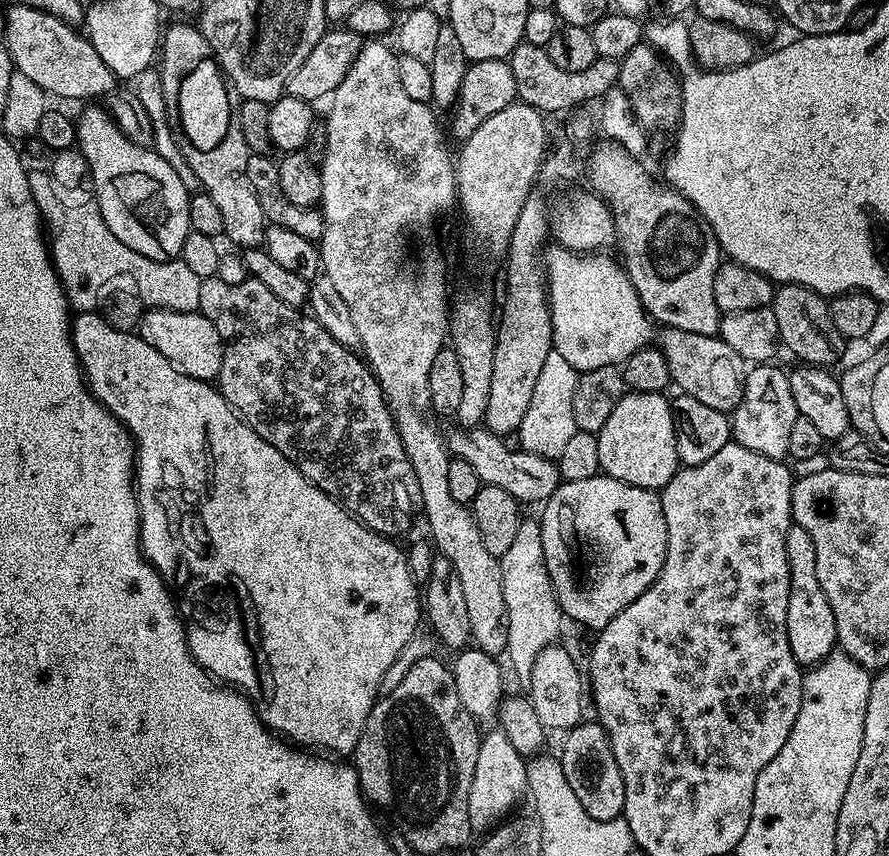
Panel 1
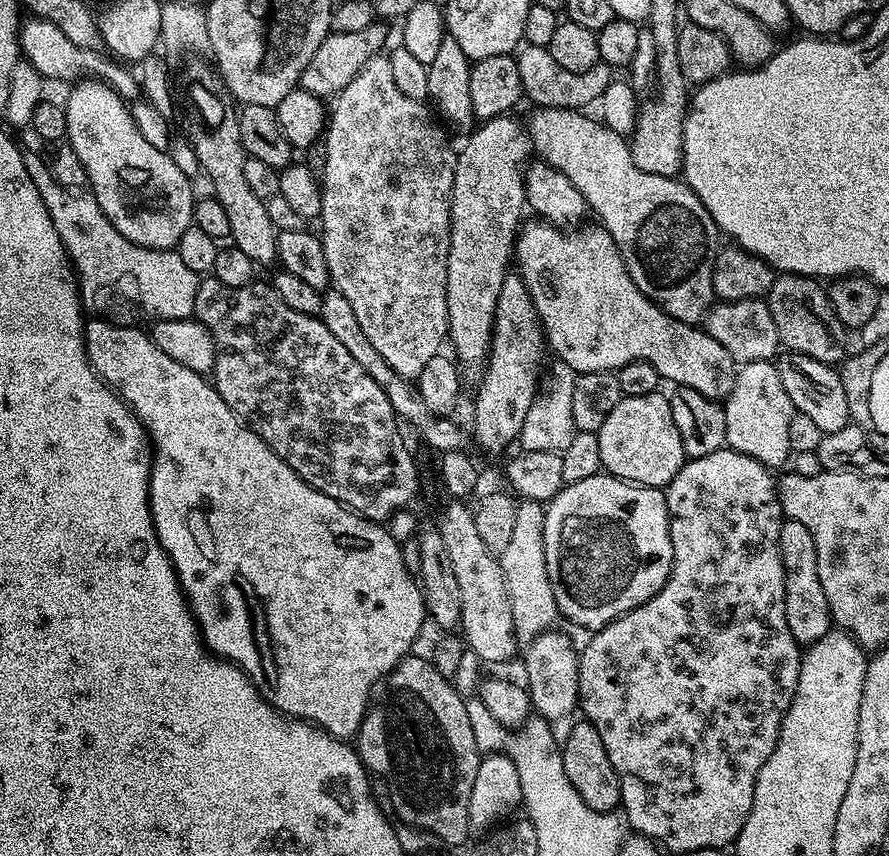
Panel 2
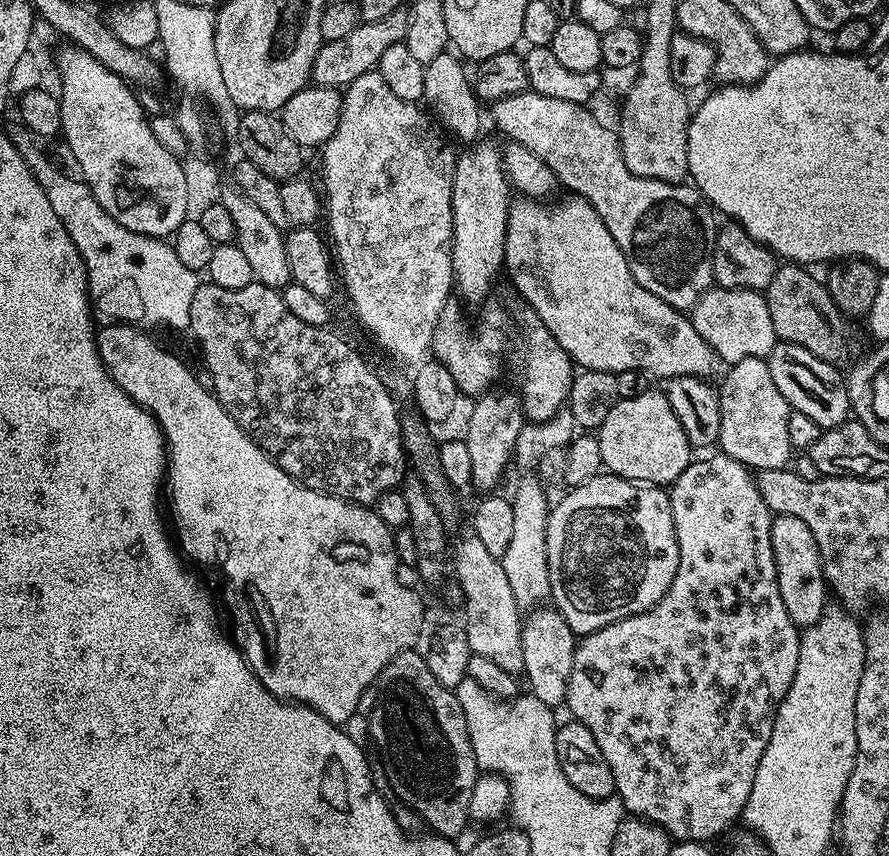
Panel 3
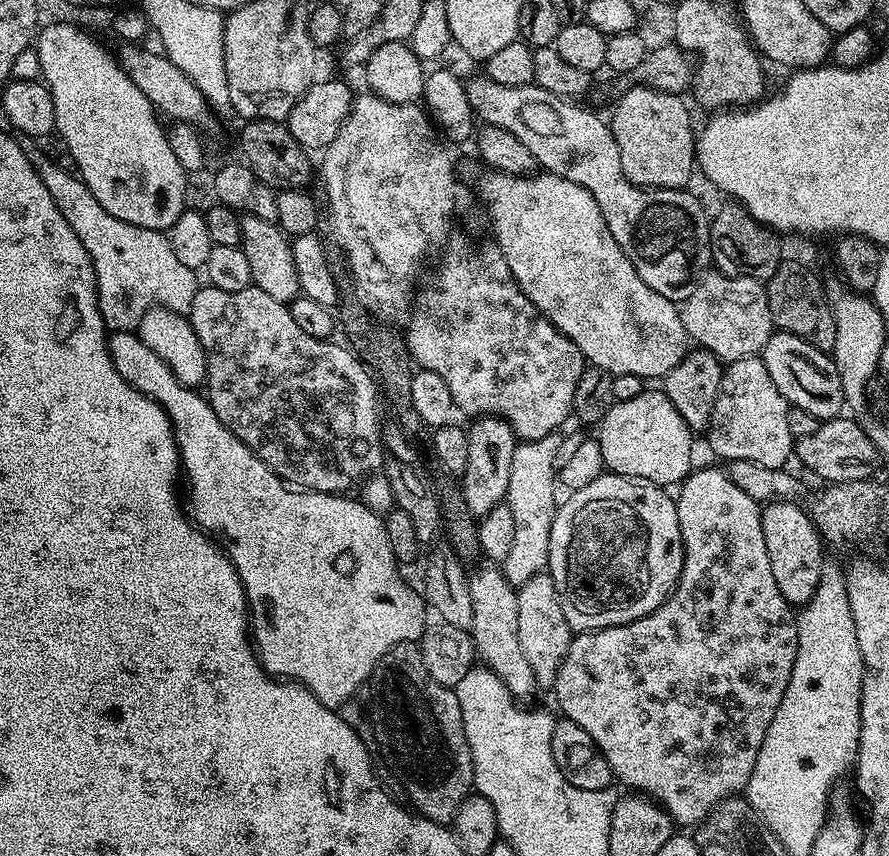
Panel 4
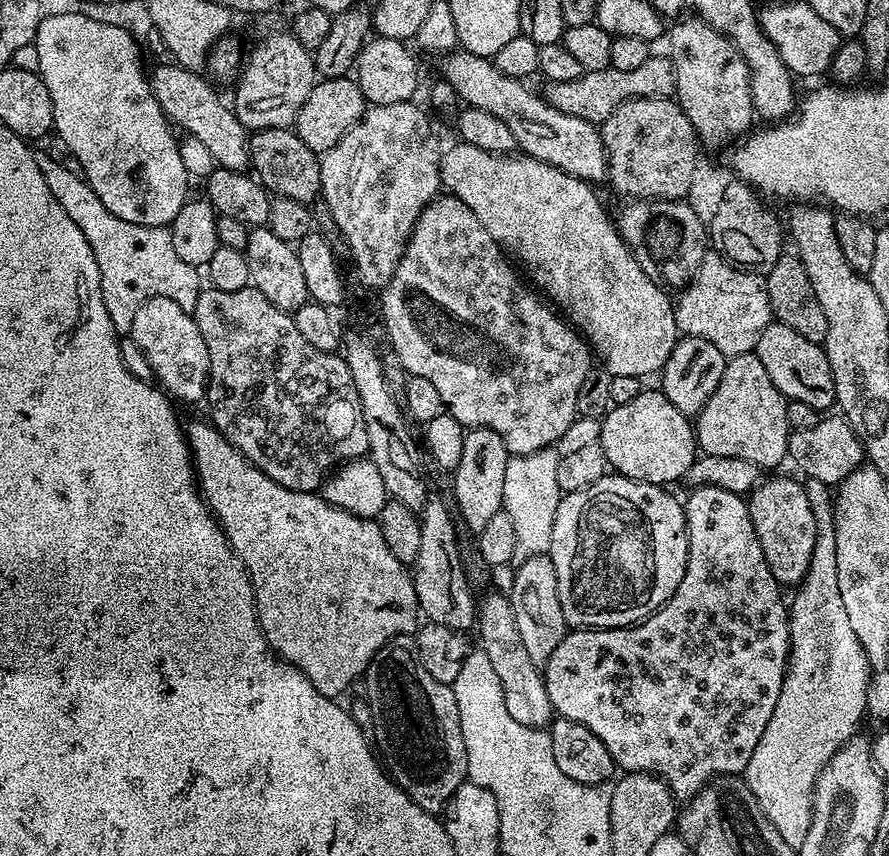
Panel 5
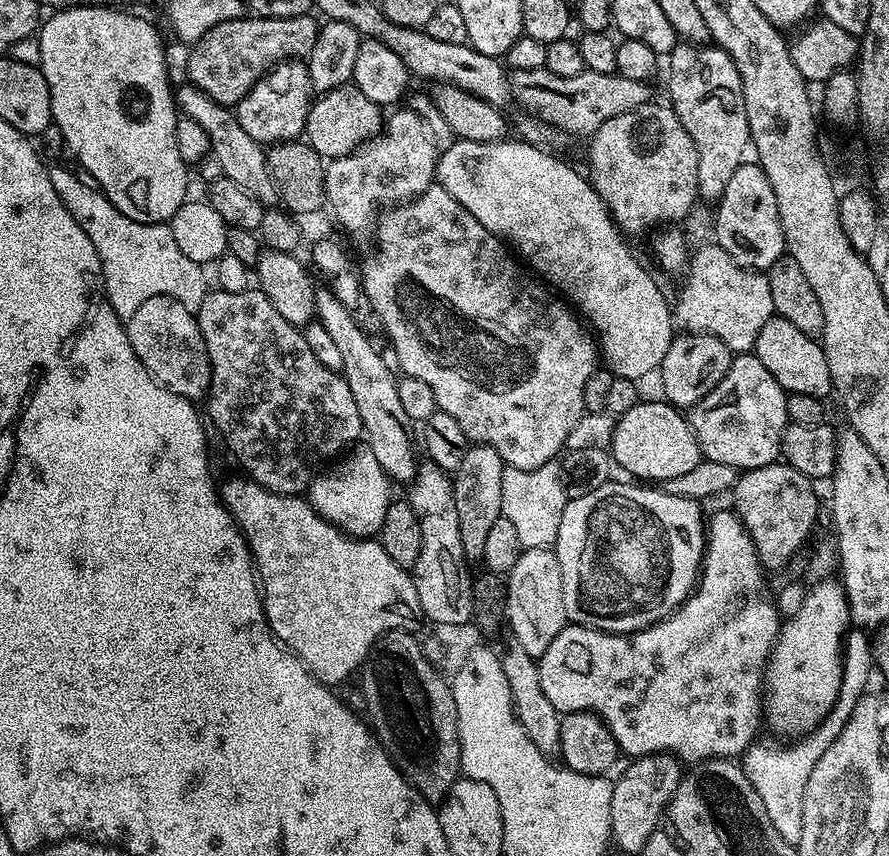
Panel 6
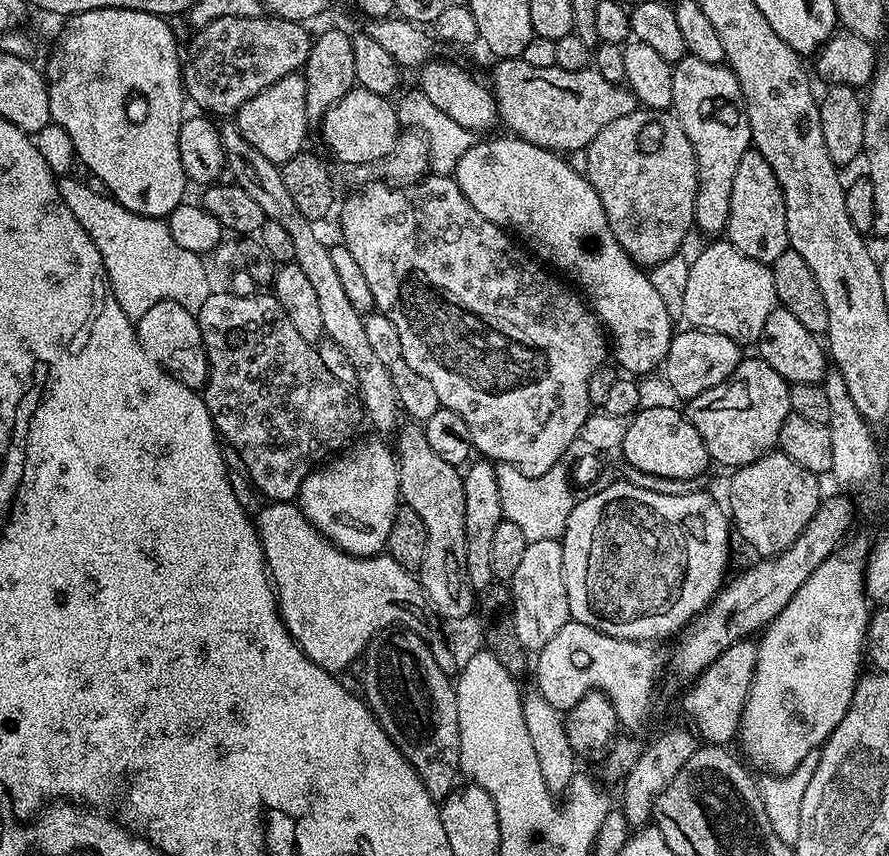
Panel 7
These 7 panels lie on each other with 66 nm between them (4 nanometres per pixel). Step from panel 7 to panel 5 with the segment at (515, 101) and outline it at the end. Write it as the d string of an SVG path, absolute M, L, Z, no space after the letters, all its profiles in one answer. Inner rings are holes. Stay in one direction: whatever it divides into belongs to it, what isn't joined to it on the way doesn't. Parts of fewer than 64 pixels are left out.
M650 54L646 58L646 62L642 62L642 66L638 66L638 70L618 70L609 66L597 72L585 72L583 76L570 82L550 80L543 86L545 87L542 88L543 98L550 106L554 106L554 110L562 110L562 114L572 114L574 118L582 118L586 122L600 126L603 125L606 118L610 118L610 114L614 114L614 110L618 110L618 106L622 106L622 102L627 100L637 100L638 98L666 100L675 97L676 70L667 55L656 56L656 54Z

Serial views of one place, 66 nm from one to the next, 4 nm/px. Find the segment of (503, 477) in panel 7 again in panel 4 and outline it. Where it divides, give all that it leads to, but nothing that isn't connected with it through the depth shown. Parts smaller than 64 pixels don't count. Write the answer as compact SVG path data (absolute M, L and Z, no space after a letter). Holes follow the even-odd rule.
M553 434L517 443L514 450L510 484L505 496L505 503L510 506L510 514L514 517L514 543L510 546L510 554L506 554L502 562L504 577L514 586L525 584L548 567L552 523L558 507L554 488L558 476L555 455L563 440L563 435Z

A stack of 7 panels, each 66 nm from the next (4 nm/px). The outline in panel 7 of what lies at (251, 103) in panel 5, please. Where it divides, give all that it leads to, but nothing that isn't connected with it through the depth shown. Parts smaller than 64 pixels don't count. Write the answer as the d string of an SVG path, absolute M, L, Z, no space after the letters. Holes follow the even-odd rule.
M293 74L266 86L261 93L250 98L234 115L236 129L254 146L270 158L276 165L284 165L288 159L294 158L305 147L304 138L310 127L306 114L306 82L303 75Z

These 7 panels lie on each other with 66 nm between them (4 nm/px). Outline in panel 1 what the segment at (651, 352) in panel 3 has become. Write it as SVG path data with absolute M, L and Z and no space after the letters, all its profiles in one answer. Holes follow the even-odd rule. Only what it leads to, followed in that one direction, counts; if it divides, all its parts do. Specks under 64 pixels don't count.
M559 246L549 247L542 256L542 275L548 290L552 319L552 347L578 373L598 370L598 366L623 365L634 350L647 348L653 343L653 321L644 311L627 272L613 260L608 254L581 254ZM661 327L658 347L670 366L672 384L683 395L698 398L698 402L712 407L713 410L728 414L738 406L744 393L746 362L734 354L731 346L720 339L719 335L686 334L686 330Z

